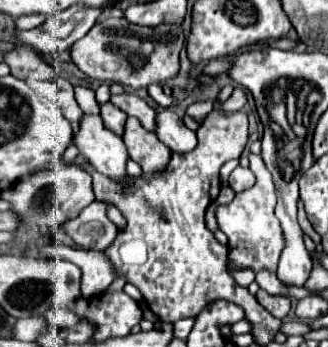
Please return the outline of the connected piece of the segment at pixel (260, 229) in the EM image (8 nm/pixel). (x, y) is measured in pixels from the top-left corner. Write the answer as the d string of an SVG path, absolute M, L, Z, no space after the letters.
M250 155L250 169L254 175L258 175L252 189L236 193L232 203L220 205L216 211L218 227L228 237L228 261L226 261L226 265L230 271L252 269L254 273L258 273L258 271L266 269L266 271L274 273L278 267L280 253L286 247L286 239L284 239L280 221L274 215L276 191L274 191L272 175L266 169L260 155Z

